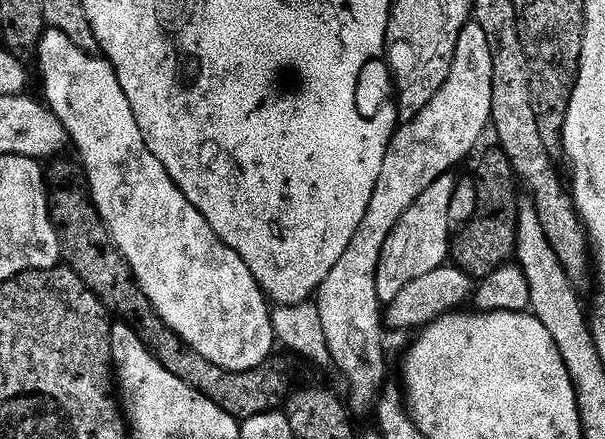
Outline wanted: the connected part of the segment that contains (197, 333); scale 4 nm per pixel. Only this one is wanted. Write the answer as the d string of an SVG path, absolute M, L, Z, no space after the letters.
M45 30L38 46L38 58L40 57L40 79L44 82L44 95L47 106L62 121L64 128L68 131L68 136L74 147L80 150L80 155L84 158L82 162L83 170L86 172L86 186L91 194L93 203L96 204L96 212L100 214L104 221L104 226L108 228L109 236L115 243L120 254L132 268L132 276L136 279L136 284L144 290L144 295L152 303L160 319L171 330L178 333L181 340L187 343L193 351L197 351L206 361L218 365L227 371L252 371L255 367L265 366L272 355L272 346L277 346L276 331L272 328L272 311L269 300L266 298L260 286L256 283L255 277L250 273L246 261L234 249L230 249L216 236L214 229L206 221L206 217L200 210L188 200L178 189L178 185L166 173L166 169L154 157L154 153L146 145L144 135L138 129L138 121L134 121L134 109L130 109L130 101L126 101L126 93L122 93L122 85L118 85L116 70L107 58L97 57L95 54L83 51L66 33Z

